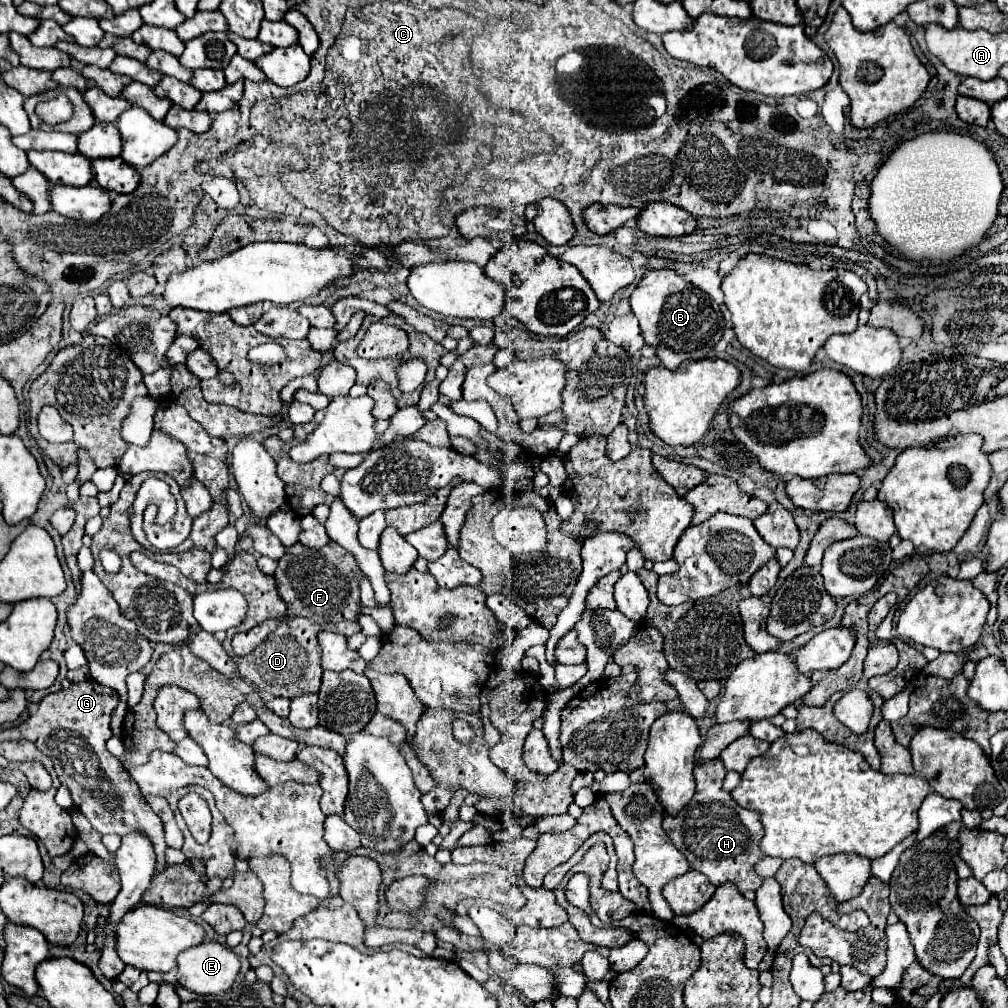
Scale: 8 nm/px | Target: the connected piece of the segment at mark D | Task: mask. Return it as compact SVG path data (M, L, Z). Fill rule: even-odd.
M294 617L284 621L276 631L272 631L256 649L246 657L238 657L240 675L250 679L258 689L272 693L274 697L288 697L300 695L300 691L316 693L322 681L322 667L320 667L320 647L318 647L318 631L322 627L312 623L306 617Z

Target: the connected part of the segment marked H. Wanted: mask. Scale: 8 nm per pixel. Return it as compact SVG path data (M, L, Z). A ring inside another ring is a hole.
M720 759L698 763L694 767L696 793L692 801L678 813L664 817L664 831L670 835L678 851L688 859L690 869L700 871L712 885L734 883L740 893L758 891L762 877L756 873L756 863L766 855L760 851L760 839L764 835L762 815L752 809L740 807L730 793L722 789L726 769Z

